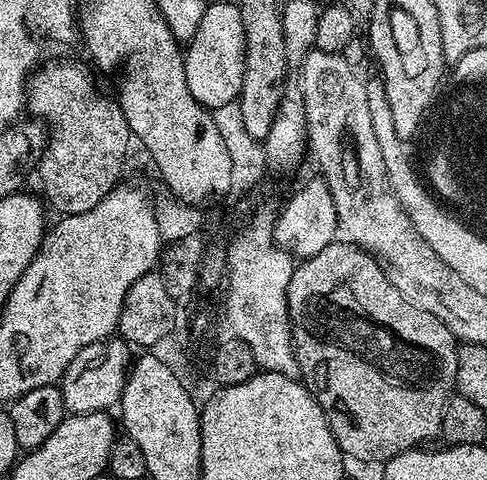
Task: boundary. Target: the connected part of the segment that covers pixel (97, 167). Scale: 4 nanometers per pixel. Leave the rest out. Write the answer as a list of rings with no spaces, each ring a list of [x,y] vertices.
[[[57,61],[50,69],[38,68],[35,75],[30,76],[25,94],[28,112],[33,112],[30,114],[36,120],[45,122],[49,130],[49,142],[35,170],[36,176],[41,176],[40,192],[44,200],[50,206],[53,204],[61,215],[91,211],[118,185],[122,180],[121,168],[125,165],[125,152],[131,142],[127,119],[120,104],[114,98],[113,101],[109,97],[97,98],[97,89],[89,74],[90,66],[82,61]]]

